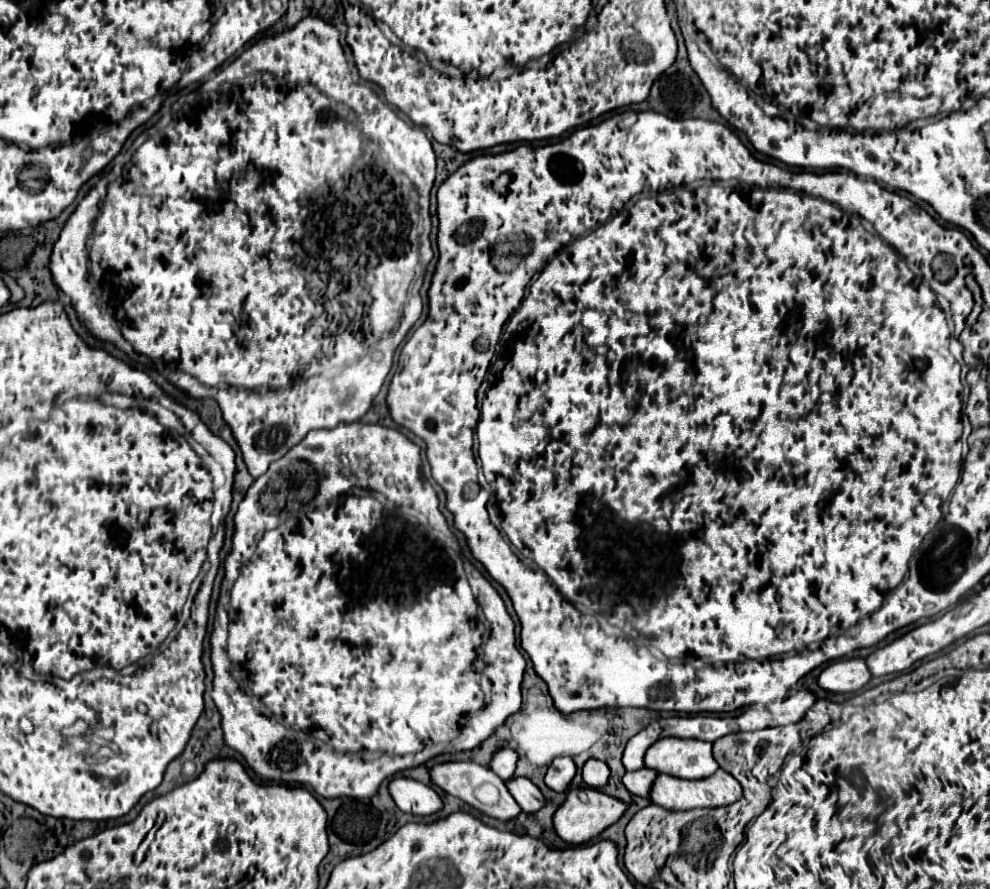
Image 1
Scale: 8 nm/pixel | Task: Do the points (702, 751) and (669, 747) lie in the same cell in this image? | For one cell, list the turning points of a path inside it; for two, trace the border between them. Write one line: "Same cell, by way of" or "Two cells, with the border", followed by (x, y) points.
Same cell, by way of (677, 745)

